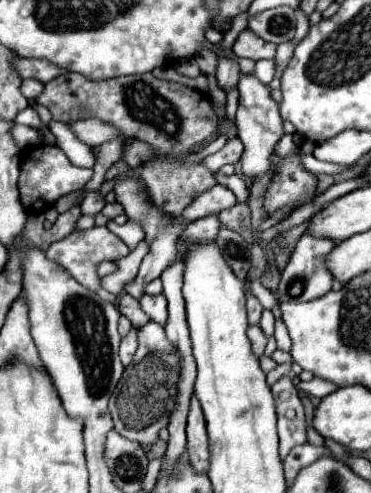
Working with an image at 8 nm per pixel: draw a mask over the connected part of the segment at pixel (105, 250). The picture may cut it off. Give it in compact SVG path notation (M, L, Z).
M92 227L86 231L72 231L68 237L64 237L62 241L56 241L48 251L46 257L52 259L54 263L58 263L60 267L64 267L80 285L84 285L90 291L98 291L100 285L100 275L98 275L98 263L102 261L116 261L122 259L130 253L130 249L120 241L120 237L116 237L114 233L110 233L106 227Z

